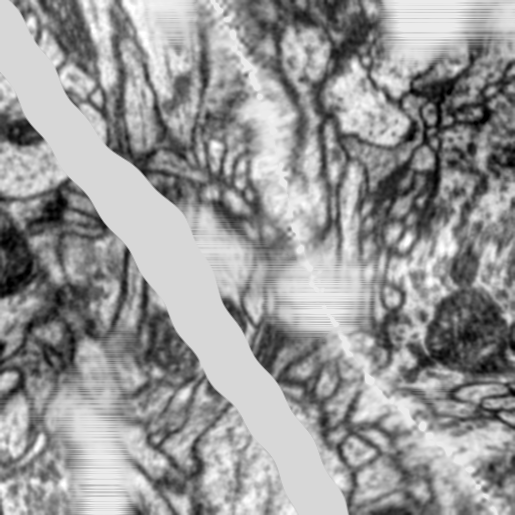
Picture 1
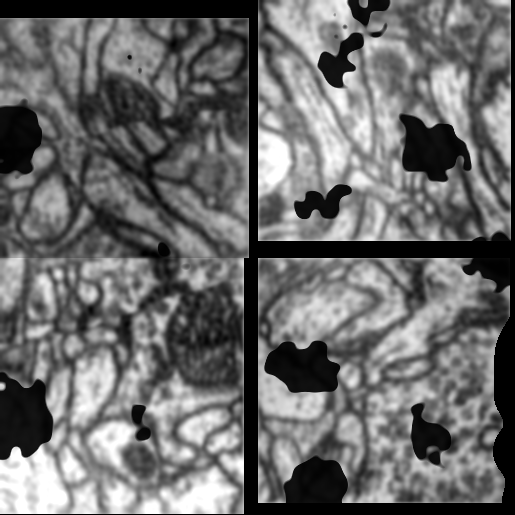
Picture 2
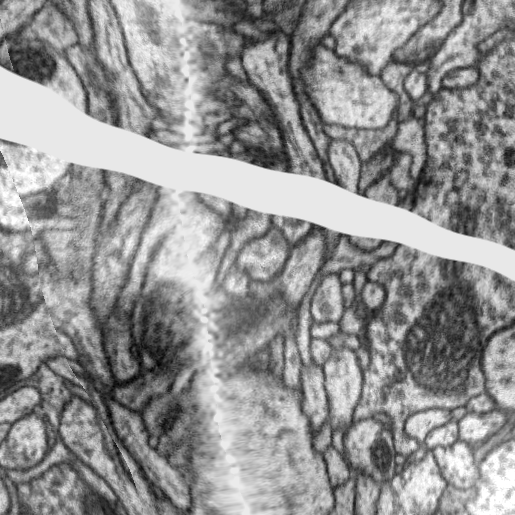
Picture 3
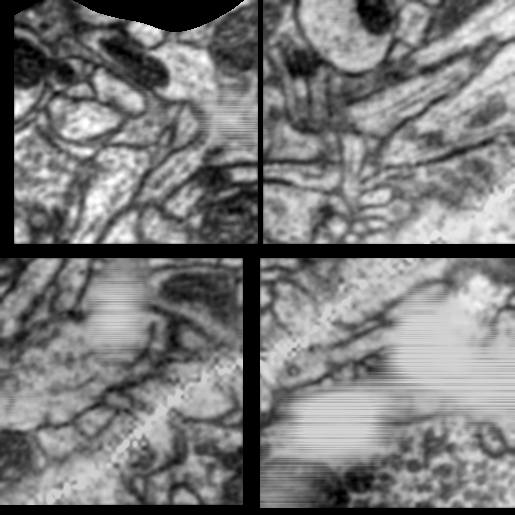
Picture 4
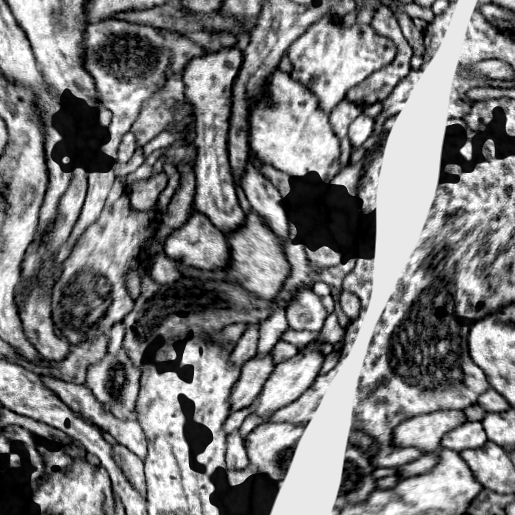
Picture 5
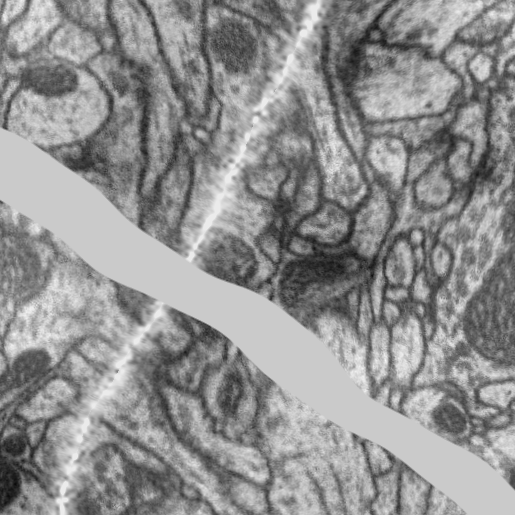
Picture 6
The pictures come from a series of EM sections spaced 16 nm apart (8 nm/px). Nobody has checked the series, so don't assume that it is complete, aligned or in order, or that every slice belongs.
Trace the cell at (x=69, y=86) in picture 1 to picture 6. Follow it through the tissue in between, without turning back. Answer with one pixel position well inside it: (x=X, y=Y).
(x=74, y=44)

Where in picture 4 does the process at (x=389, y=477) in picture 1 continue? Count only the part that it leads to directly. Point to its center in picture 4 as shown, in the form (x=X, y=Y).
(x=56, y=443)

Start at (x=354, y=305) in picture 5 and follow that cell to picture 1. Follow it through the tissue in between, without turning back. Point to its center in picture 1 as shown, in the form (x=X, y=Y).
(x=392, y=298)

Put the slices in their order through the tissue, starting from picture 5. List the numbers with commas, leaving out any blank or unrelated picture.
5, 6, 3, 2, 4, 1

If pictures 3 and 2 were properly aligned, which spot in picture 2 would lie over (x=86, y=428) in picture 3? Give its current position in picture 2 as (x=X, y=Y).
(x=113, y=183)

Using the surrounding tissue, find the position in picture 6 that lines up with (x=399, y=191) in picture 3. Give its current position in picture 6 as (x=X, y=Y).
(x=454, y=182)

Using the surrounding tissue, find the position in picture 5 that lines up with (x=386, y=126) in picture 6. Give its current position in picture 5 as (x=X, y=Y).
(x=266, y=169)

